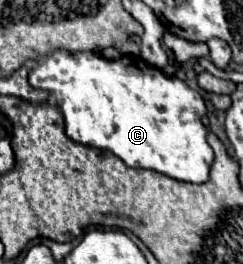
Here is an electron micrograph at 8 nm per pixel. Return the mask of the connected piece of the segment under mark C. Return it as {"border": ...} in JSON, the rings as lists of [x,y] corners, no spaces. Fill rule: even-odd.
{"border":[[[55,51],[31,71],[29,83],[55,95],[57,107],[65,115],[65,133],[73,141],[97,149],[107,149],[123,159],[129,167],[151,169],[187,183],[207,181],[213,163],[213,149],[207,143],[209,129],[201,121],[205,117],[205,103],[201,95],[179,77],[151,67],[137,55],[123,55],[119,59],[107,61],[97,53]]]}

